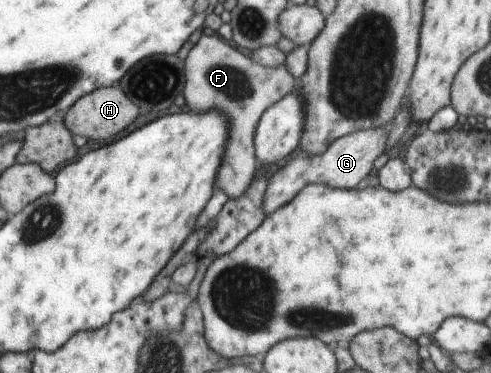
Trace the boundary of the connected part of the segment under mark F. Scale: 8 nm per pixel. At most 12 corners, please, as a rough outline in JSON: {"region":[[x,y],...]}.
{"region":[[220,35],[186,56],[190,111],[227,118],[216,186],[237,198],[256,173],[260,116],[296,87]]}

